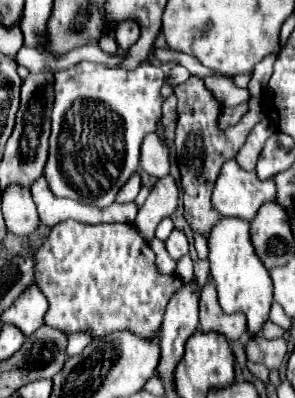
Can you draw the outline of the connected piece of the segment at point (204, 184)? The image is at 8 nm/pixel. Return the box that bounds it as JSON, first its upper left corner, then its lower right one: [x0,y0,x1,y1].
[174,52,279,238]

